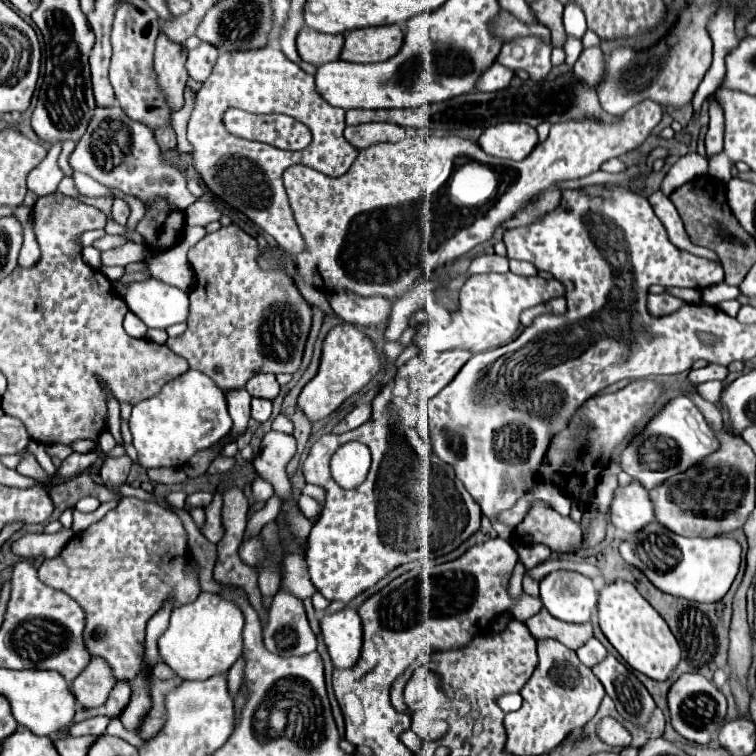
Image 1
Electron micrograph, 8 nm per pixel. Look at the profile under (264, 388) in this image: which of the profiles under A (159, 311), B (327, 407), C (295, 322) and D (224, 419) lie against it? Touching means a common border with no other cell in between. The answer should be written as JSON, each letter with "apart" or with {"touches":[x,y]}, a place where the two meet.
{"A":"apart","B":"apart","C":{"touches":[259,373]},"D":"apart"}

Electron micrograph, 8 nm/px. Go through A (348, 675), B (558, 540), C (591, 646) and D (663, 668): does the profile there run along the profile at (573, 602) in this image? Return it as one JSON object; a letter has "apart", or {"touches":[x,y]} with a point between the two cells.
{"A":{"touches":[548,611]},"B":"apart","C":"apart","D":{"touches":[597,601]}}

